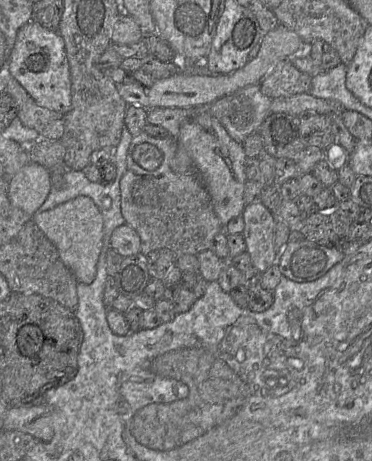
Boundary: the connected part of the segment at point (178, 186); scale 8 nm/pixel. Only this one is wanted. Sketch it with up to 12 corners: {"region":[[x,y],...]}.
{"region":[[173,136],[133,137],[121,213],[145,256],[210,249],[223,231]]}

